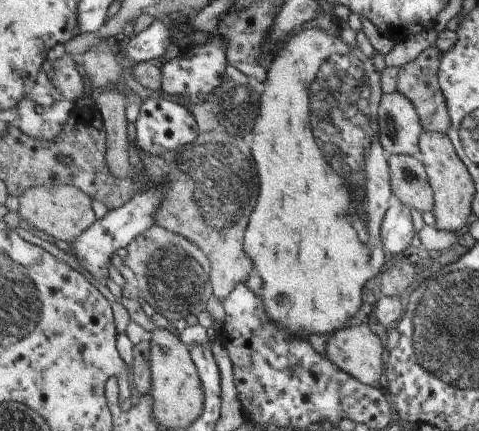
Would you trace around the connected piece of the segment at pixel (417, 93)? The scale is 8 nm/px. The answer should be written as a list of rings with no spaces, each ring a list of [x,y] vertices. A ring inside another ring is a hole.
[[[430,46],[411,62],[401,66],[399,75],[398,89],[406,97],[412,100],[419,111],[421,122],[424,130],[437,131],[440,133],[448,133],[450,125],[452,125],[450,112],[447,101],[439,82],[439,69],[441,66],[441,57],[443,51],[438,47]]]

